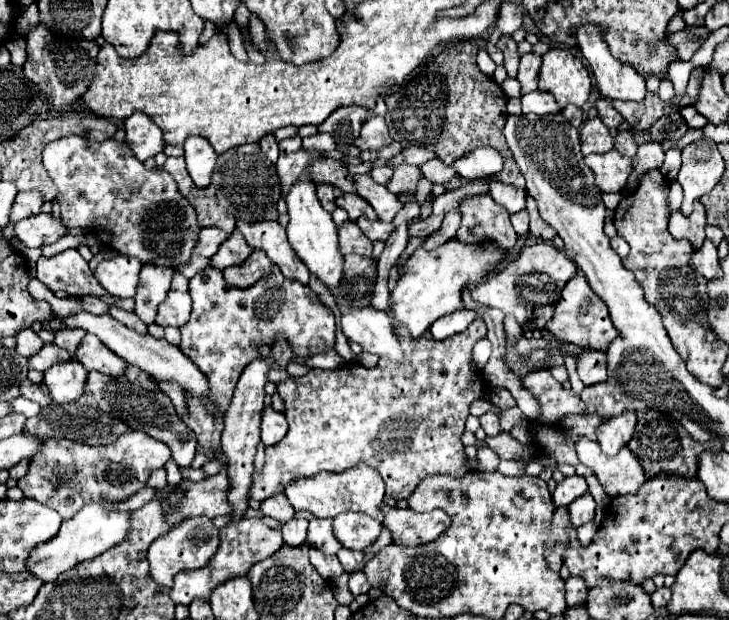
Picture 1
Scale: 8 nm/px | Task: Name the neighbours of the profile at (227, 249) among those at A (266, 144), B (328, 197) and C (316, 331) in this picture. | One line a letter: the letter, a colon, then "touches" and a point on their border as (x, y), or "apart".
A: apart
B: apart
C: touches (214, 267)

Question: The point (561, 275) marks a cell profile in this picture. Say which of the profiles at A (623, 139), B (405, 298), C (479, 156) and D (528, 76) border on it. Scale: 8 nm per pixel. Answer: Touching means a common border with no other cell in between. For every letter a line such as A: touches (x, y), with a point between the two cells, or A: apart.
A: apart
B: touches (486, 275)
C: apart
D: apart

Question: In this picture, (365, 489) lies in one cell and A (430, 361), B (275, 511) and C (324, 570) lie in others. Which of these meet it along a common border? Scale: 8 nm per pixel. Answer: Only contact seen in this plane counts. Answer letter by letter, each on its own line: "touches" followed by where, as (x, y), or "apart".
A: touches (341, 472)
B: touches (289, 502)
C: apart

